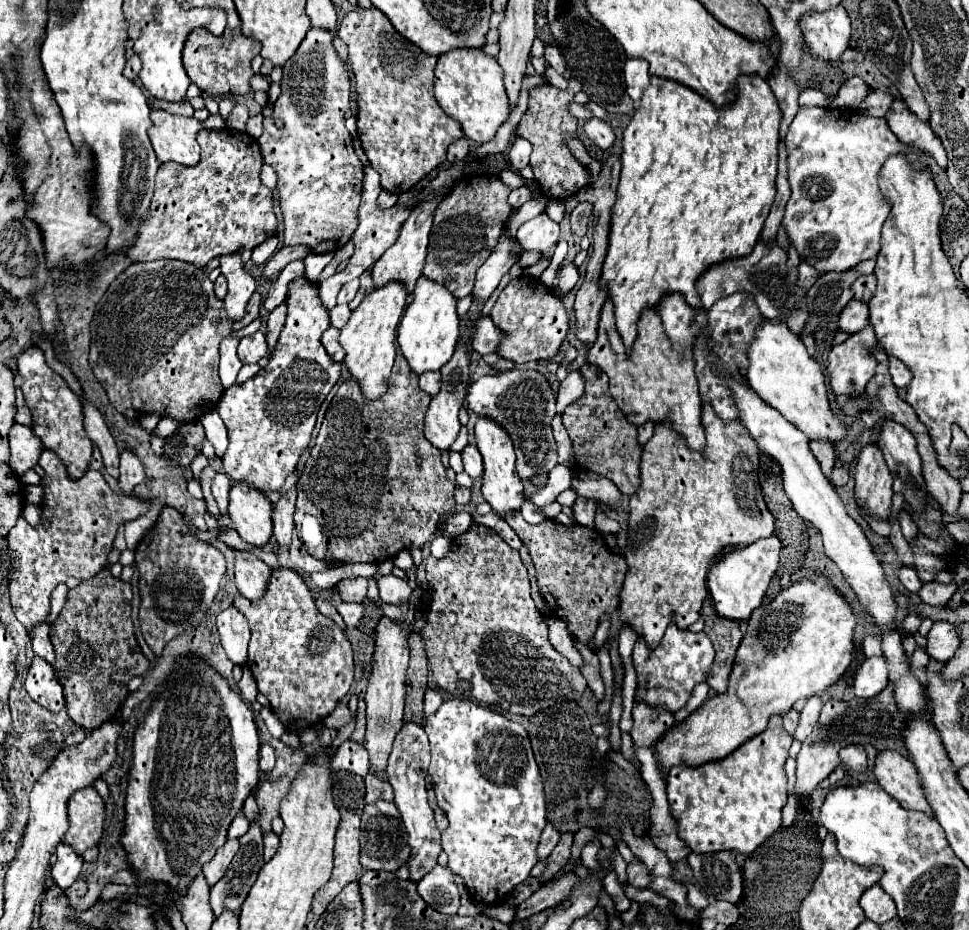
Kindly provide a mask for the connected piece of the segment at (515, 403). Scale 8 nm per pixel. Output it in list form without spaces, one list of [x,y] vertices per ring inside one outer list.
[[[515,367],[501,375],[485,375],[469,385],[467,407],[477,415],[491,415],[505,427],[515,443],[517,473],[521,481],[529,481],[535,475],[549,473],[557,465],[557,447],[551,431],[551,419],[555,415],[555,395],[549,381],[533,367]]]

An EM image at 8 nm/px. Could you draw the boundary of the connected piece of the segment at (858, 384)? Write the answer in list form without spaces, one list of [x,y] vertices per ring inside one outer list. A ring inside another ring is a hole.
[[[867,325],[861,333],[849,335],[845,343],[831,347],[827,371],[835,395],[863,393],[877,369],[877,359],[873,355],[875,347],[879,347],[879,343],[873,325]]]

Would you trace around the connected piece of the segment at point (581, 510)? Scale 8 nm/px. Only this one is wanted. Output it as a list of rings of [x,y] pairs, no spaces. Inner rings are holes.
[[[577,497],[575,505],[573,505],[573,515],[575,515],[579,525],[593,527],[595,525],[595,513],[597,513],[597,503],[593,499]]]

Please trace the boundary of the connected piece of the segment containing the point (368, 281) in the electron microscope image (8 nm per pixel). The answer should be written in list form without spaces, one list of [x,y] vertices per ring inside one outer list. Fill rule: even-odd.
[[[367,269],[361,277],[359,277],[359,281],[361,281],[361,287],[359,287],[359,291],[357,291],[357,295],[355,295],[355,299],[349,303],[349,309],[353,311],[361,301],[363,301],[363,297],[369,293],[369,289],[373,289],[375,285],[373,285],[373,279],[371,279],[371,269]]]

